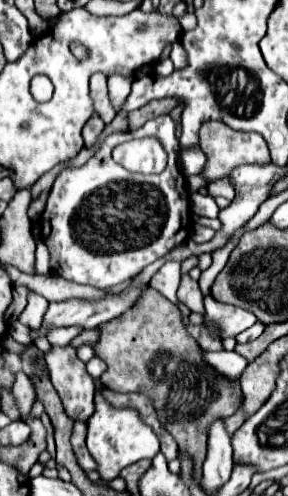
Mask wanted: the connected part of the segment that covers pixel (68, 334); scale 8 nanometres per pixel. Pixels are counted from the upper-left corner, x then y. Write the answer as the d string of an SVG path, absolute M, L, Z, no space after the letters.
M66 327L66 329L52 329L52 333L48 333L48 341L52 345L64 347L68 345L78 333L82 333L82 327Z

